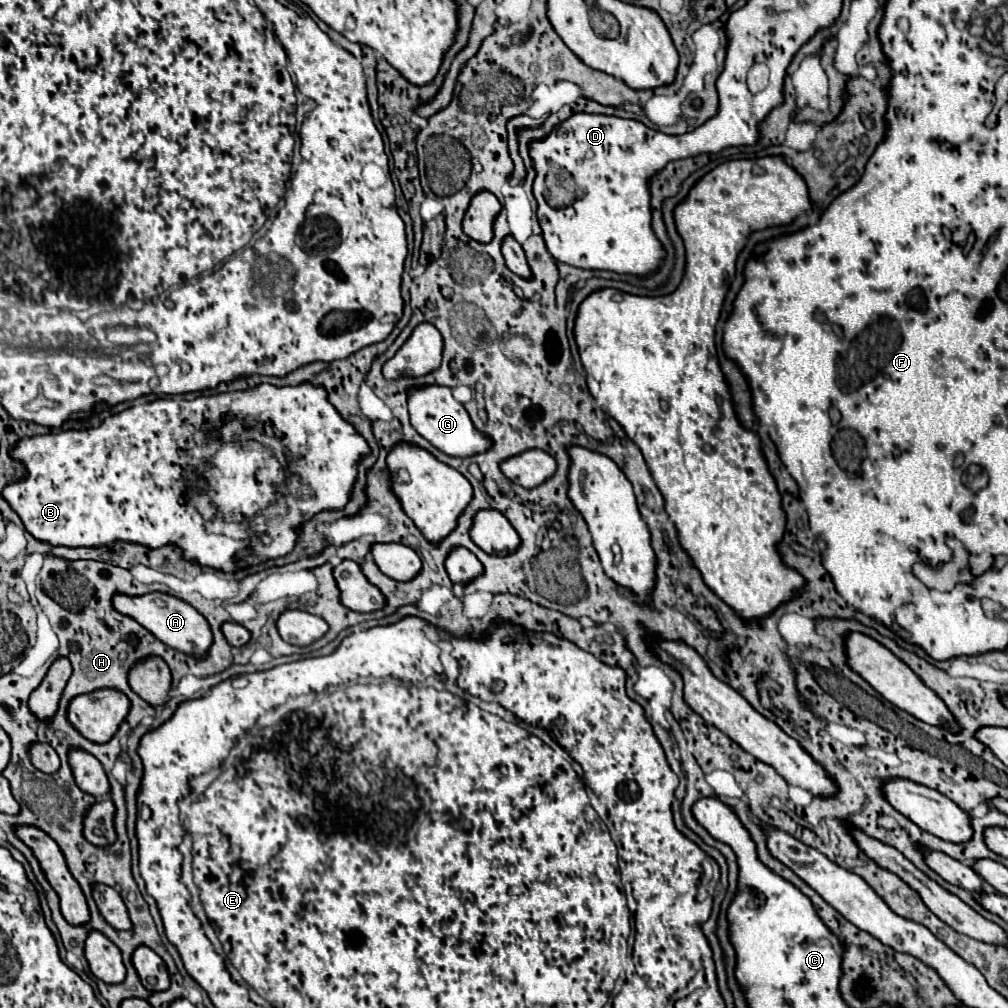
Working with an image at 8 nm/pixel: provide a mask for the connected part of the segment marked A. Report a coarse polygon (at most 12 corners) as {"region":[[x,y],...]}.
{"region":[[116,594],[112,600],[166,646],[208,656],[212,630],[170,594]]}

